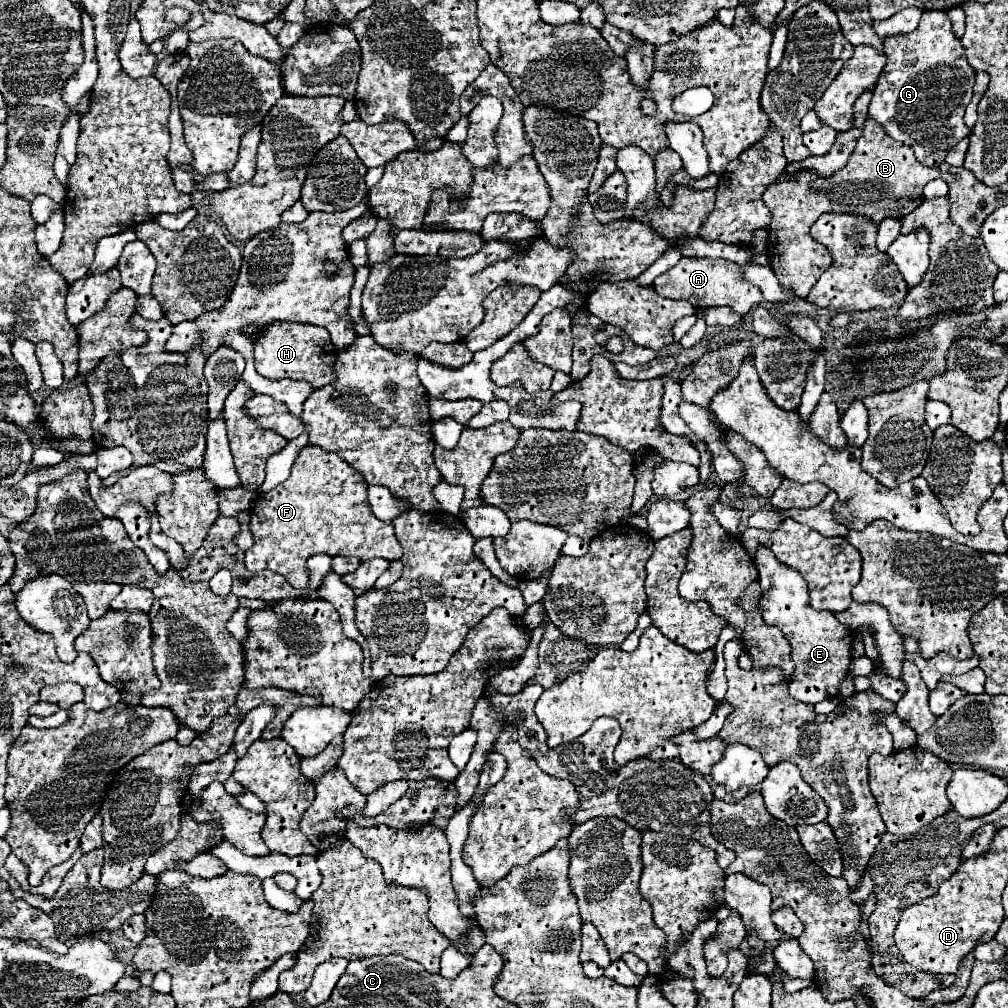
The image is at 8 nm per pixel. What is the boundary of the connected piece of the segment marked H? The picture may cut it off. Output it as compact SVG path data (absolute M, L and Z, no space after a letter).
M274 321L264 327L264 331L254 339L254 359L256 371L266 379L302 379L320 389L334 381L334 345L330 345L330 335L324 327L304 323L282 323Z

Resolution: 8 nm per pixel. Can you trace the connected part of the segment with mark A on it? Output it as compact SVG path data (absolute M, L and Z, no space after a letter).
M682 257L678 265L674 265L672 269L668 269L654 280L654 288L660 296L668 299L686 299L698 309L728 305L742 317L764 301L760 289L754 289L754 285L744 281L738 265L734 265L728 259Z

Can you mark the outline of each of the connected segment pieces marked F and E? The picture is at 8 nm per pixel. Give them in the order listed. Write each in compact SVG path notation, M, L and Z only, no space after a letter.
M306 445L300 449L290 477L268 493L258 493L250 507L250 531L254 535L252 549L246 551L246 567L256 573L262 569L276 571L286 577L286 581L296 589L306 589L310 583L306 561L314 553L326 555L342 555L342 557L358 557L360 561L382 557L386 561L396 561L402 557L402 547L394 537L394 525L390 521L380 521L372 515L366 499L366 481L362 473L346 465L340 457L326 453L314 445Z
M758 545L754 553L754 563L760 573L760 613L764 617L766 625L776 625L784 637L788 639L792 647L792 661L794 661L794 673L792 681L788 685L790 695L802 703L816 705L824 699L834 699L840 691L840 683L848 673L848 665L852 661L852 641L854 635L850 629L846 629L834 613L830 611L814 611L808 605L808 593L806 593L806 581L802 575L786 567L784 563L776 561L776 555L766 549L766 545Z

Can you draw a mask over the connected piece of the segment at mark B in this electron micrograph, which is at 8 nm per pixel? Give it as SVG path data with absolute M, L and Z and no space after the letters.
M868 119L844 169L830 177L820 177L816 171L806 169L794 175L784 171L776 183L764 191L762 201L772 213L772 221L768 225L770 265L778 281L782 281L782 285L790 285L790 289L798 291L800 297L810 293L818 277L832 263L830 251L810 237L810 225L822 213L834 211L862 215L876 225L884 217L902 219L922 203L922 187L940 175L938 169L926 169L926 165L916 161L908 145L902 145L882 133L884 129L876 121Z

